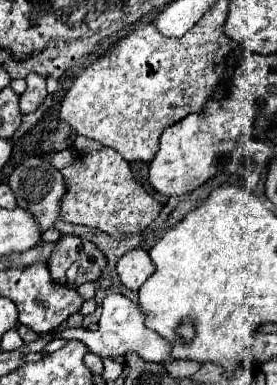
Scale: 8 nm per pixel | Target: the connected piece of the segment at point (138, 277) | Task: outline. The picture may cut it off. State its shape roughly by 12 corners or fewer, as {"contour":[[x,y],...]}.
{"contour":[[145,248],[117,260],[119,280],[129,290],[155,272]]}

